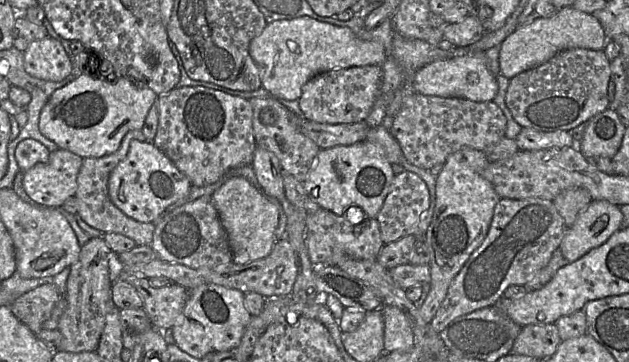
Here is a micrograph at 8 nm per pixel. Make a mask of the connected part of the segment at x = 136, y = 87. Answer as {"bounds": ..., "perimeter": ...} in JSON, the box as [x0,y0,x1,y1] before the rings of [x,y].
{"bounds":[39,74,157,159],"perimeter":[[[81,74],[53,92],[41,111],[39,130],[59,148],[83,159],[102,157],[115,152],[126,133],[142,129],[157,98],[144,82],[131,77],[107,80],[97,75]]]}

